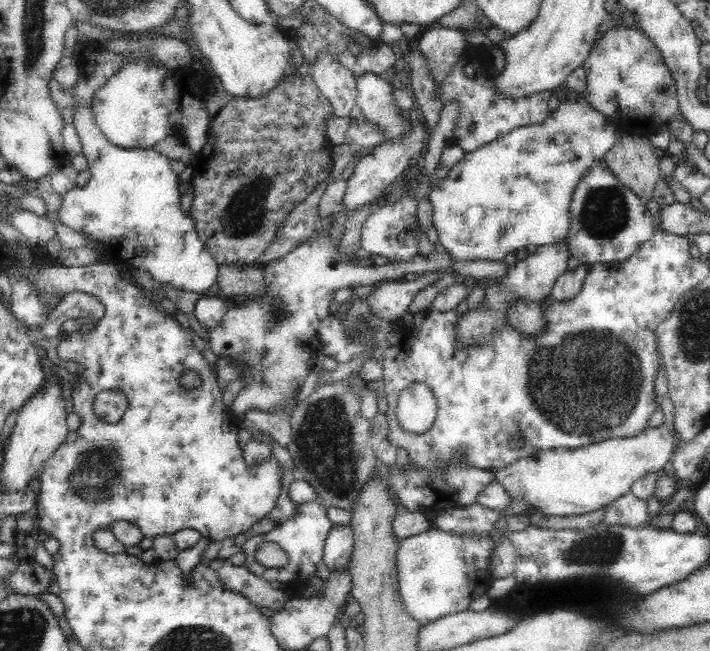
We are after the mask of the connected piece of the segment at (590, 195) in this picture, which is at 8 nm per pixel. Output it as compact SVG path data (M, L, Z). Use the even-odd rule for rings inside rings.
M598 160L584 173L571 199L567 249L580 264L623 261L636 254L644 242L655 234L657 218L652 218L640 198L624 187L604 160Z

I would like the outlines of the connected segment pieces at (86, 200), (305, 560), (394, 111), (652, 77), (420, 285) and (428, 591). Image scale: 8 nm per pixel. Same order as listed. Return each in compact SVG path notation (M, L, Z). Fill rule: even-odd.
M78 102L78 104L74 106L74 110L72 110L72 122L74 123L74 128L78 133L78 139L80 139L81 151L88 161L91 178L84 188L77 186L73 190L70 190L66 196L64 196L62 208L55 213L57 220L67 226L72 227L73 230L77 232L84 232L84 234L90 234L92 238L96 238L96 240L98 240L103 247L102 253L104 254L104 257L107 260L110 260L112 264L124 265L124 270L141 268L142 270L146 270L148 274L152 274L156 283L165 282L176 289L184 290L186 292L195 292L198 294L208 292L208 290L210 290L210 288L212 288L214 283L218 280L217 276L219 275L220 264L218 264L212 258L212 255L206 249L206 246L200 241L200 238L198 237L198 234L194 228L194 222L192 222L192 218L182 214L182 210L180 209L181 197L179 196L178 190L179 176L176 176L176 174L173 172L169 158L163 154L160 154L153 148L150 150L143 148L128 150L117 147L116 145L108 142L108 139L106 139L104 133L100 130L100 127L96 124L90 104L83 104L83 102L82 104L79 104Z
M320 500L299 504L293 518L286 520L284 524L277 526L266 534L256 534L256 536L248 538L242 548L242 552L245 554L245 561L242 565L252 572L252 575L256 575L260 579L268 582L272 582L272 580L280 582L282 584L281 591L291 591L291 593L287 593L290 599L300 597L306 592L310 580L316 576L316 569L322 561L324 540L327 539L328 530L332 526L331 519L326 517L325 509L326 505ZM264 540L275 542L282 550L286 551L286 555L288 555L287 566L284 566L284 568L266 568L254 560L256 546Z
M366 73L357 78L357 106L361 110L361 120L370 122L372 127L378 127L384 133L382 143L388 141L403 141L406 135L409 135L414 128L406 110L401 110L395 99L393 92L394 79L388 76L379 76L372 73Z
M603 29L603 37L595 43L583 64L587 74L586 88L580 93L582 99L601 115L617 126L620 134L647 137L678 115L679 102L675 80L657 46L638 29Z
M441 269L438 272L426 272L417 275L413 281L390 281L380 283L370 295L367 296L368 305L372 311L384 320L385 323L402 318L412 299L426 287L442 281L448 275L457 276L455 269Z
M436 526L401 539L396 561L397 577L399 593L409 615L424 626L468 609L472 600L486 594L494 580L489 567L495 548L496 542L490 532L452 534Z

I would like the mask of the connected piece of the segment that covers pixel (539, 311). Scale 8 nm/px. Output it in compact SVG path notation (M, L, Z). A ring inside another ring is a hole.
M516 301L508 319L516 331L526 337L540 336L545 333L544 309L532 301Z

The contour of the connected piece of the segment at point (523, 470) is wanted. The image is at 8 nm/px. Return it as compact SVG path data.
M660 425L656 428L646 428L644 431L638 432L636 436L628 438L606 439L572 450L554 449L538 452L531 458L517 460L495 471L495 479L502 484L514 502L520 500L529 502L529 515L537 510L544 514L552 514L552 516L584 514L585 512L594 512L598 508L606 508L611 502L630 491L632 484L643 476L650 473L660 474L668 469L675 450L674 446L675 436L665 425Z

